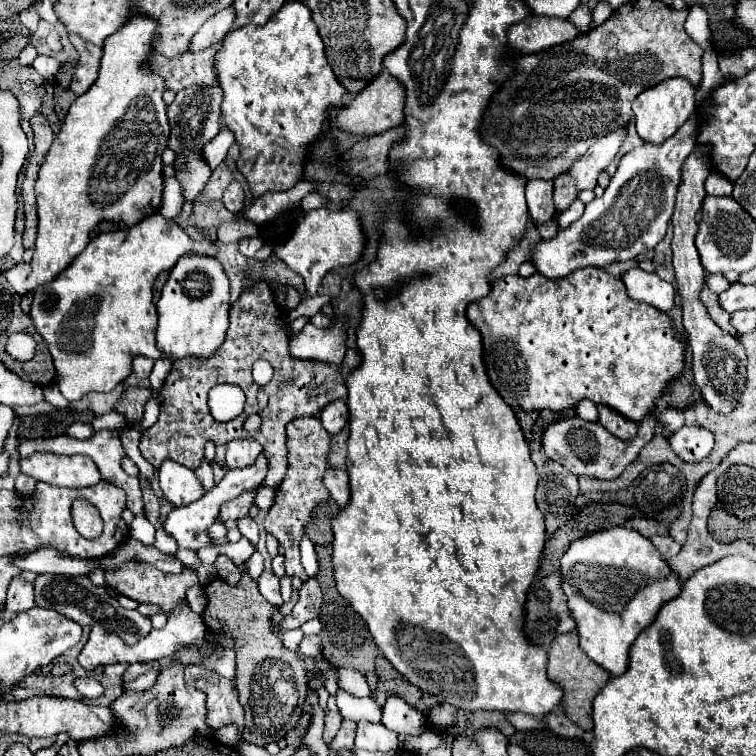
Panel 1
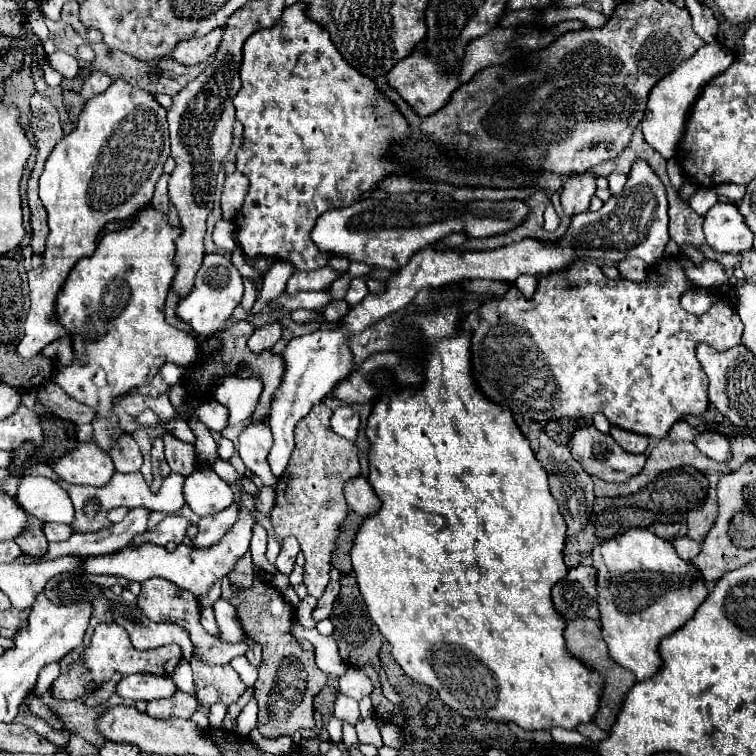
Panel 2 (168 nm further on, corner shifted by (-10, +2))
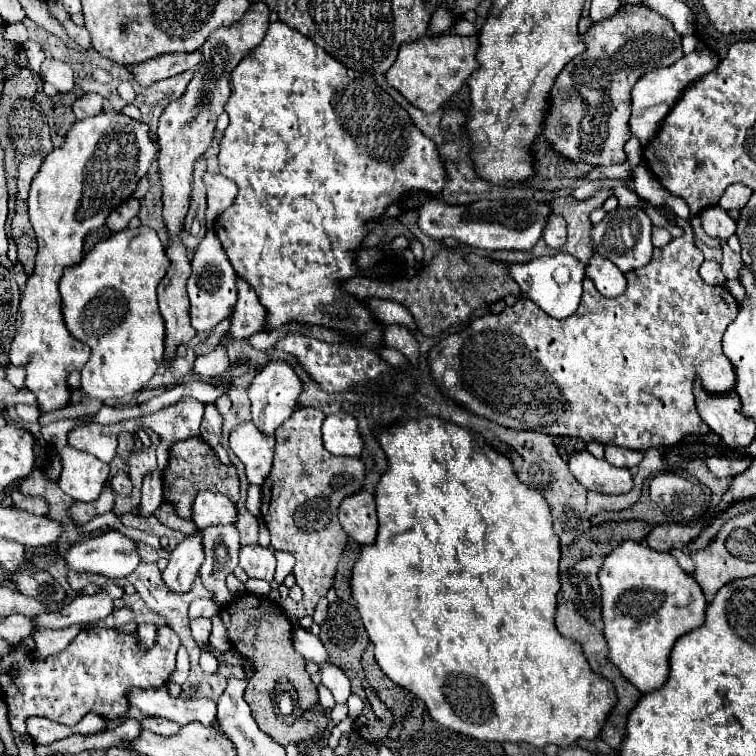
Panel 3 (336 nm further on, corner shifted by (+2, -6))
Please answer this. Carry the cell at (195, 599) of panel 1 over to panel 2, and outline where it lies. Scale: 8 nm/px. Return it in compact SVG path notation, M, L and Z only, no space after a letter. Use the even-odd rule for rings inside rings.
M218 459L214 463L214 471L216 471L216 475L220 479L224 479L226 483L230 483L230 487L238 487L241 495L241 501L238 501L238 519L230 527L230 531L222 537L222 541L218 545L214 545L210 549L194 549L194 547L188 547L188 545L178 545L176 551L170 553L164 547L146 543L142 547L124 547L122 551L116 551L116 553L110 553L110 555L88 557L88 559L84 559L82 569L86 573L118 575L118 577L126 577L130 581L140 581L140 583L146 581L146 579L150 579L150 577L162 577L162 579L168 579L168 581L176 583L182 589L192 591L194 595L204 595L204 591L208 591L208 587L214 581L218 581L224 575L228 575L236 567L238 559L248 551L250 537L252 537L252 527L254 527L252 513L259 511L269 514L274 507L276 499L274 487L268 487L268 485L262 485L255 496L246 493L244 487L242 487L242 483L240 483L242 477L238 475L238 471L228 461Z

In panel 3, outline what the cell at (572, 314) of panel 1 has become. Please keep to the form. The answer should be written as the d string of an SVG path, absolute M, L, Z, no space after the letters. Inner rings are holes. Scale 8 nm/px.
M684 231L682 237L672 239L662 249L654 249L652 261L646 267L642 267L640 273L632 271L632 283L628 285L628 289L622 295L618 295L614 299L608 299L608 297L600 295L600 291L594 287L594 283L586 277L580 307L576 309L574 315L570 315L564 321L556 321L550 315L544 315L544 311L540 311L540 307L536 307L536 303L532 303L526 297L520 297L516 301L516 305L506 307L502 313L498 313L498 315L488 313L488 315L482 315L482 317L476 317L466 329L462 329L460 333L448 335L438 345L434 345L428 351L428 357L426 357L430 377L434 379L440 393L444 397L452 399L456 405L464 407L466 411L470 411L478 417L490 419L490 421L494 421L498 425L504 425L504 427L510 427L510 429L536 431L536 433L548 433L548 435L572 435L572 437L578 437L582 441L596 439L604 445L616 445L616 447L636 449L636 451L646 451L650 447L676 445L688 433L708 433L708 425L702 421L702 417L696 411L692 385L694 385L694 377L700 377L704 389L710 391L710 393L726 393L726 391L732 391L736 387L734 377L732 377L732 365L728 363L728 357L722 353L722 335L724 335L726 327L732 323L732 319L736 317L738 303L722 285L710 287L700 279L698 269L700 269L702 261L704 261L704 257L702 257L702 251L696 247L692 231ZM446 369L454 369L456 375L458 375L458 383L454 385L454 389L444 389L444 385L442 385L442 377L444 377Z

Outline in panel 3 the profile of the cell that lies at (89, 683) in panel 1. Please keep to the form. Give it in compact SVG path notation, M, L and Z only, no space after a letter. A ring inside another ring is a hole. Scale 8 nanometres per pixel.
M132 687L128 691L130 707L140 709L144 715L160 715L184 726L193 721L200 721L202 725L212 725L216 717L216 703L212 699L173 698L164 693L162 687Z

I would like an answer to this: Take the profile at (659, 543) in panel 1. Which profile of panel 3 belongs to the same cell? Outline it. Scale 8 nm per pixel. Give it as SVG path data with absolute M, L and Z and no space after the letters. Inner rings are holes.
M672 549L670 553L672 553L672 557L678 561L678 565L680 565L680 567L682 567L686 573L692 573L692 571L694 571L694 563L692 563L692 559L690 559L690 555L688 555L686 551Z

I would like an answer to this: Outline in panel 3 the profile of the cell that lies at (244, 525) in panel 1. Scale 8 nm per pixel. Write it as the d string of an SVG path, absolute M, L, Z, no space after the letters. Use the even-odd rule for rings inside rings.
M244 545L240 549L240 563L238 563L248 577L272 581L274 569L276 569L276 559L270 549L264 549L260 545Z

